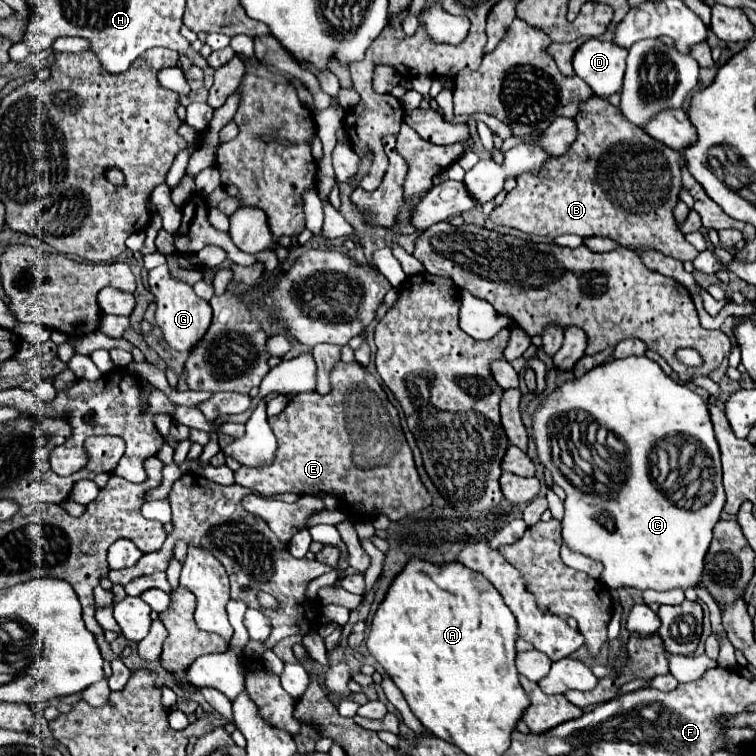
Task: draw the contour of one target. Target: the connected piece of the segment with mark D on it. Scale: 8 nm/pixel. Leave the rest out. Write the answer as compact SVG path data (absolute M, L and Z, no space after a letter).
M589 38L577 48L573 56L573 70L591 86L593 94L607 98L623 86L625 58L625 48L615 46L613 42Z

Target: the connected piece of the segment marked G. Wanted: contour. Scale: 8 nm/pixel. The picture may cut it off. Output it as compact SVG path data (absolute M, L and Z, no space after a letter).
M163 264L159 268L149 270L149 286L151 292L155 294L157 300L157 314L155 314L155 324L161 328L163 338L167 340L167 344L179 352L189 352L207 332L209 324L211 324L211 306L209 302L201 300L195 292L193 286L189 286L187 282L177 280L171 274L169 264Z

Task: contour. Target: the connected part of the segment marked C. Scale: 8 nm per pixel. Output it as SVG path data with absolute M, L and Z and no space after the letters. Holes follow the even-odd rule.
M629 356L611 360L593 368L583 378L565 382L553 394L545 396L533 416L533 436L537 454L545 468L549 468L555 484L565 492L565 518L563 542L599 560L605 570L601 580L609 588L629 586L635 590L689 590L701 584L703 560L711 544L711 530L719 520L726 495L722 482L720 449L707 402L689 390L685 384L665 376L663 370L645 356ZM587 412L599 426L615 432L625 444L627 464L621 464L619 474L605 494L585 494L563 478L561 470L551 458L549 424L559 414ZM665 436L691 436L695 438L713 462L707 476L697 482L677 482L675 474L665 480L653 478L651 452Z

